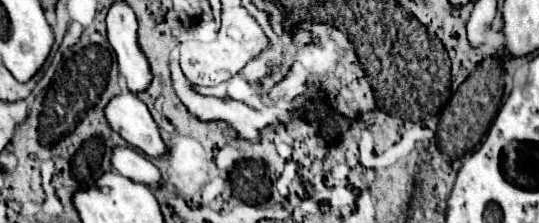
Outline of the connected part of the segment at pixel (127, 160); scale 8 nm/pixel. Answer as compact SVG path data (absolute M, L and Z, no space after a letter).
M113 146L111 164L121 176L141 182L141 184L149 186L151 190L155 190L159 186L159 180L161 180L159 170L131 146Z

